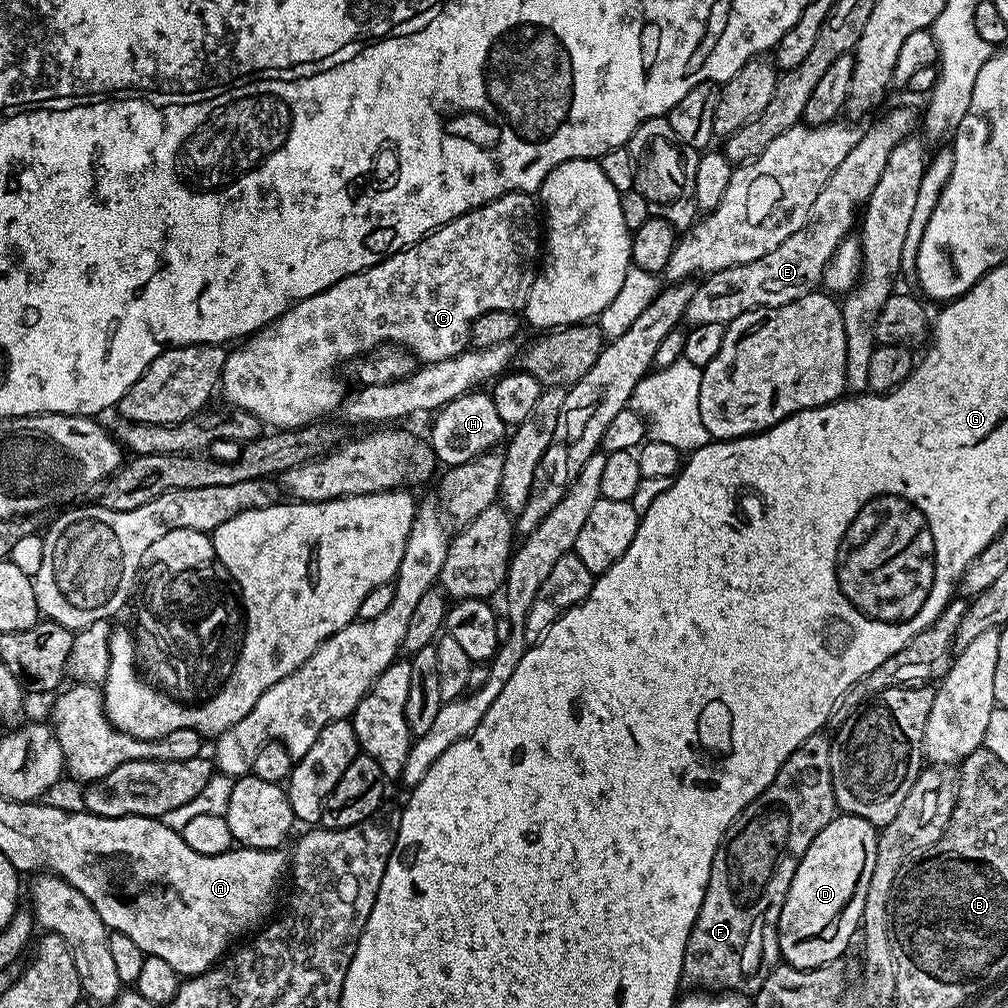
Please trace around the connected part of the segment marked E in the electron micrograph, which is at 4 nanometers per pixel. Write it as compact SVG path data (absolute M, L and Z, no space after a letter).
M896 108L893 112L886 113L869 132L865 131L858 146L846 154L842 166L830 174L826 186L822 186L822 194L814 198L808 221L797 232L790 234L790 238L786 238L778 250L770 250L770 254L749 264L713 272L701 279L700 285L695 285L688 303L687 323L695 326L718 322L726 326L750 310L777 308L813 291L823 281L826 266L838 246L849 239L851 232L848 231L857 227L858 213L870 198L874 186L878 186L878 178L882 178L882 170L886 167L890 152L894 146L898 146L898 142L908 137L915 129L912 128L915 124L917 127L918 116L910 109Z

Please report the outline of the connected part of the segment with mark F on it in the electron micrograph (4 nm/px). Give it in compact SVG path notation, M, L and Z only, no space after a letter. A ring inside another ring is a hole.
M817 734L806 738L790 758L778 770L774 782L754 798L734 818L726 830L710 870L710 882L698 910L698 918L690 930L682 962L682 980L692 990L711 990L716 994L755 994L766 978L777 967L780 955L780 915L802 854L810 850L810 842L832 817L837 815L834 798L834 782L830 774L830 750L832 740Z

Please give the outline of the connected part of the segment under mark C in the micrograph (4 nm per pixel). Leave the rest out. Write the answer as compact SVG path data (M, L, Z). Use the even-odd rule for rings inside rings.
M508 192L505 196L500 196L496 200L482 205L480 208L475 208L458 218L454 218L448 224L437 228L436 231L429 232L417 244L411 244L410 247L402 249L401 252L396 252L393 256L388 256L380 264L375 264L373 268L368 268L364 272L342 278L334 286L330 286L310 298L299 300L297 304L293 304L279 318L273 320L268 327L261 328L259 332L253 332L243 343L236 346L241 346L241 348L231 349L228 352L224 373L220 375L219 391L221 393L224 391L224 396L229 400L229 405L232 408L241 408L250 414L254 414L265 425L272 424L268 426L271 426L273 429L287 430L290 428L303 428L307 424L327 417L324 416L327 412L335 413L339 409L342 401L345 399L346 391L344 392L339 378L336 377L336 367L339 364L346 363L347 360L349 362L355 361L357 358L363 357L365 354L373 352L375 348L385 344L400 345L401 348L405 348L408 353L411 353L420 364L442 362L448 358L454 358L460 352L465 351L469 347L468 335L470 334L470 326L482 314L486 314L490 310L510 310L511 312L516 312L523 309L526 298L530 294L530 286L536 280L538 261L541 259L541 256L542 216L538 211L537 201L526 192Z

